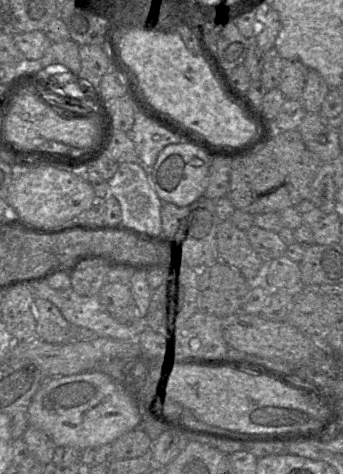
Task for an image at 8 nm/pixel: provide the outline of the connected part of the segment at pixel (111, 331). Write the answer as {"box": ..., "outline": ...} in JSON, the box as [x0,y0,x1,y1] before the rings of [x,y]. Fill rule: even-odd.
{"box":[29,282,146,341],"outline":[[[47,282],[34,283],[29,288],[35,298],[45,299],[54,304],[71,326],[92,331],[95,336],[110,337],[122,341],[135,341],[138,335],[146,329],[143,317],[139,317],[132,324],[117,322],[101,304],[98,295],[81,296],[72,288],[65,290],[53,289]]]}

